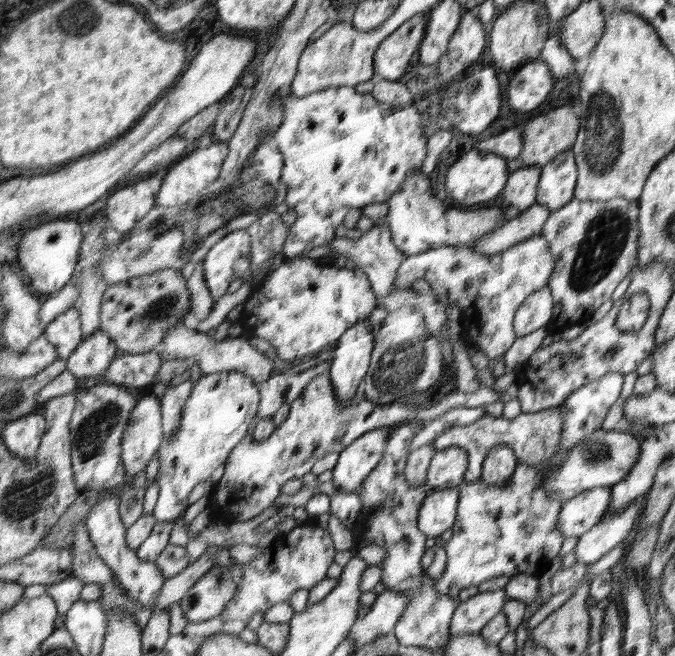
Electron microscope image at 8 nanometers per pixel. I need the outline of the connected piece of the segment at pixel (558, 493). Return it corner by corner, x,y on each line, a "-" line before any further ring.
620,426
613,430
596,430
585,441
580,441
568,449
562,459
563,466
558,471
552,471
550,477
546,477
548,481
544,483
544,488
548,494
554,494
562,502
566,502
589,489
614,487
624,481
639,461
642,446
640,440
641,437
634,437

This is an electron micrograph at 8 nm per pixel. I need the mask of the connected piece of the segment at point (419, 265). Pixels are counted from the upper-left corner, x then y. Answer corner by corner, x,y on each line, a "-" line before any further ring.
541,235
519,242
490,258
474,251
472,244
444,245
407,255
397,270
395,289
410,287
414,280
424,278
441,303
455,303
462,308
462,316
473,318
474,324
468,328
466,337
477,344
489,359
494,359
506,353
517,339
513,325
520,306
532,293
547,286
554,270
555,259
550,243

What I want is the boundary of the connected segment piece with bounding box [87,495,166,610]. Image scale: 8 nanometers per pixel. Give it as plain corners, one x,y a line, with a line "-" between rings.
115,495
101,496
100,502
87,521
87,527
91,530
91,537
96,544
100,559
104,560
104,564
116,575
121,587
127,592
126,595
130,599
137,599
148,610
153,610
155,599
159,596
166,578
154,561
140,560
136,556
136,551
127,547
127,527
124,526
122,515
119,513
119,498
120,496

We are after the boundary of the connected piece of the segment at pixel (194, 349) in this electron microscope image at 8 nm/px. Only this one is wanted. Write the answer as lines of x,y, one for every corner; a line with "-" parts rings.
183,321
176,322
171,330
165,336
165,340
155,349
162,356
162,359
169,360
172,358
189,358
198,362
202,375
220,372
223,370
240,371
249,376
258,385
268,380
272,374
272,360
258,352
249,345
246,338
225,338
216,341
212,336
194,329
188,329

